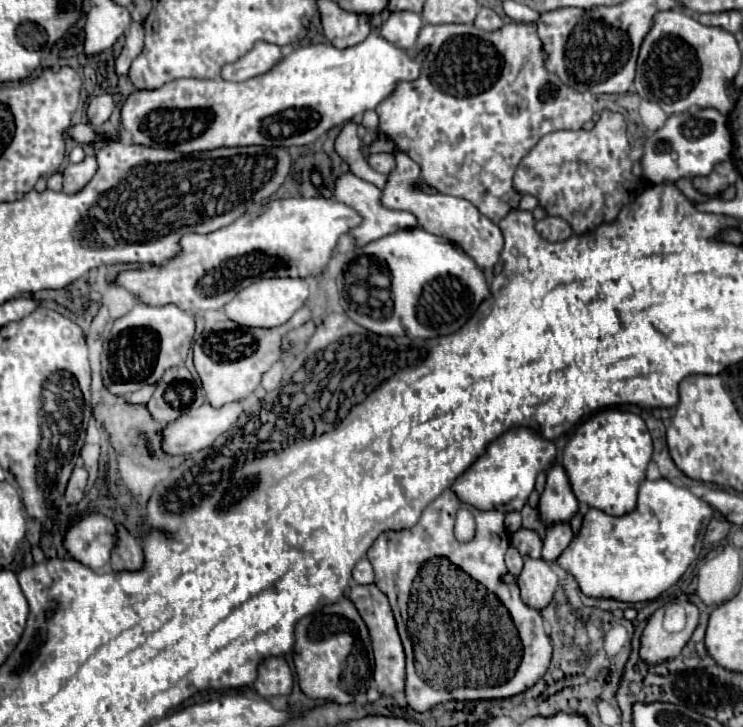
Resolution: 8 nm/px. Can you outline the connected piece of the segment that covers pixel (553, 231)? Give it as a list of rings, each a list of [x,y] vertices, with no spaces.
[[[545,217],[545,219],[541,219],[541,221],[537,221],[537,225],[535,225],[535,231],[543,237],[543,239],[547,239],[547,241],[565,241],[565,239],[569,239],[571,235],[573,235],[573,231],[571,231],[571,227],[565,223],[565,219],[561,219],[561,217]]]

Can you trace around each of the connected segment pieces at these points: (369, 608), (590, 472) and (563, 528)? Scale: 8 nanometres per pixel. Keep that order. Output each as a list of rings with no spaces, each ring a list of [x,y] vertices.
[[[355,585],[349,591],[349,599],[351,603],[357,607],[359,615],[363,617],[367,629],[369,629],[369,637],[371,637],[371,647],[373,647],[373,657],[375,657],[375,683],[377,689],[383,695],[393,695],[397,691],[405,689],[405,653],[403,653],[403,645],[395,627],[395,619],[389,607],[389,601],[385,599],[385,595],[377,589],[377,585]]]
[[[605,409],[577,427],[563,451],[563,467],[581,505],[597,507],[609,515],[625,515],[637,505],[637,491],[645,481],[651,453],[653,441],[639,415]]]
[[[553,523],[547,527],[547,535],[543,541],[543,559],[545,561],[555,561],[561,551],[571,543],[573,531],[569,523]]]

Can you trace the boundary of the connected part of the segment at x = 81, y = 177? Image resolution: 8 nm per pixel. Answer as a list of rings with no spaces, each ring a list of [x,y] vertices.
[[[85,157],[85,161],[77,165],[69,165],[63,173],[63,191],[69,195],[79,193],[91,181],[95,171],[97,171],[95,157]]]

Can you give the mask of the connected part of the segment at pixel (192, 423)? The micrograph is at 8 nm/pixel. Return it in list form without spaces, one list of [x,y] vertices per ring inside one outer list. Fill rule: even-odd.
[[[205,403],[173,423],[163,425],[161,449],[167,455],[187,455],[201,451],[201,447],[211,447],[215,439],[237,421],[237,415],[241,415],[239,403],[229,403],[221,409],[213,409]]]

